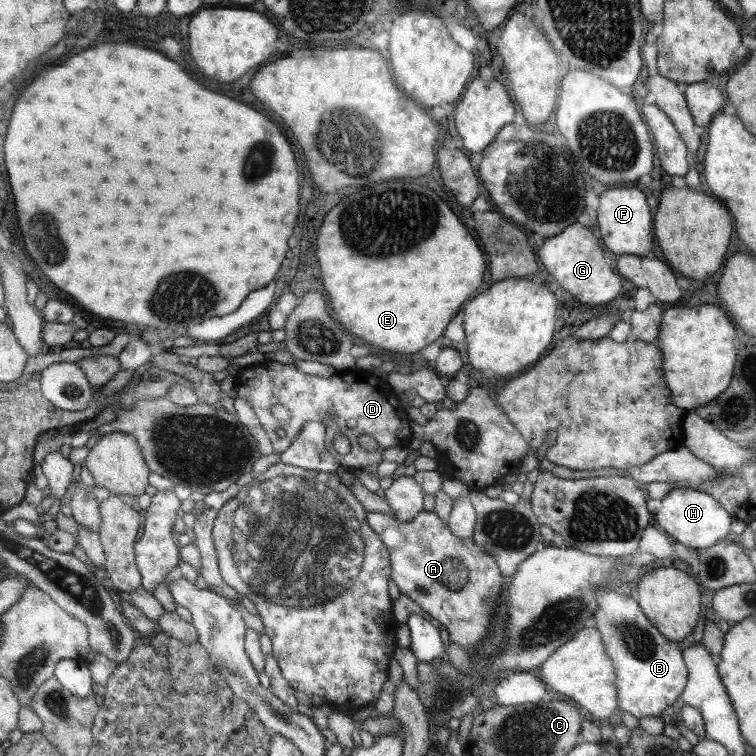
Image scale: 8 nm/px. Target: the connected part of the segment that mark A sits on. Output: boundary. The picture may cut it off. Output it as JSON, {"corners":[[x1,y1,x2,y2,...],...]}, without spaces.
{"corners":[[372,512,368,516,371,528,383,538,384,544,391,550,392,580,400,592,412,598,430,618,436,618,448,633,450,642,464,650,473,651,490,633,490,626,496,614,498,596,502,592,502,575,499,562,486,549,480,548,474,538,459,538,452,532,451,526,443,522,436,512,423,512,415,520,404,522,394,516]]}

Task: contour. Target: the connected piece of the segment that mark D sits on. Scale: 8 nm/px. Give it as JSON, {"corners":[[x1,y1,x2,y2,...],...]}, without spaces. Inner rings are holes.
{"corners":[[265,361,241,367,236,374,238,397,247,401,261,422,263,430,273,445,273,452,280,454,287,451,295,438,302,432,306,422,318,421,325,425,325,446,333,453,340,463,346,467,363,469,366,466,380,463,382,451,392,446,408,446,414,434,410,432,409,417,403,410,399,398,386,390,384,386,370,386,362,382,346,382,338,373,331,378,310,376,296,369,294,365,280,364,276,361],[272,406,284,406,290,410,290,419,280,421,272,414],[336,436,348,438,352,449,346,456,342,456,333,449],[360,436,372,436,379,445,378,452,366,452,358,446]]}

